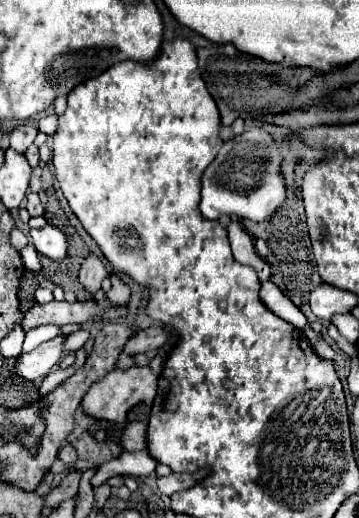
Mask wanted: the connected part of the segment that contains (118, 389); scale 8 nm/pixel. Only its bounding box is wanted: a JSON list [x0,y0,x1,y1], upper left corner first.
[80,367,158,423]

